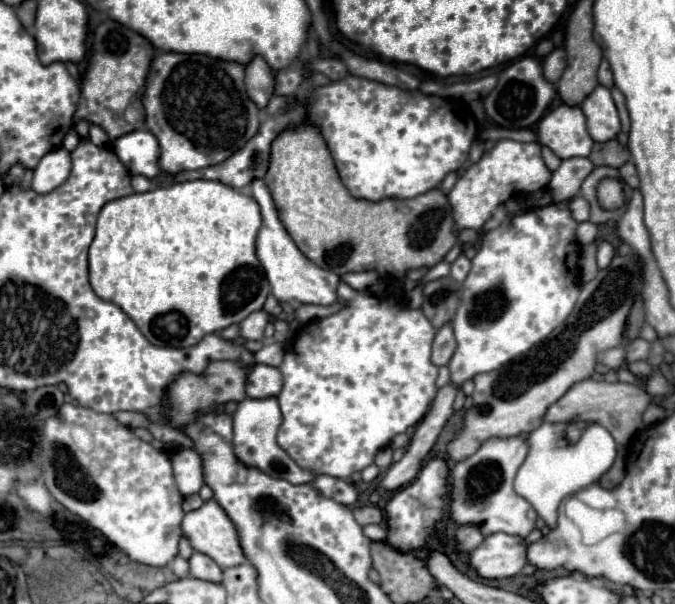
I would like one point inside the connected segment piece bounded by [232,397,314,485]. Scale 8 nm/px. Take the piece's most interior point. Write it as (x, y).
(256, 421)

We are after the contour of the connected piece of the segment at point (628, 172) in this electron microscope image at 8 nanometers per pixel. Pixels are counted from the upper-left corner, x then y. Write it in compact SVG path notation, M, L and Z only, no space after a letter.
M632 161L624 163L618 171L620 171L620 179L622 179L626 185L630 185L632 189L638 187L638 175L636 175L636 167L634 167Z

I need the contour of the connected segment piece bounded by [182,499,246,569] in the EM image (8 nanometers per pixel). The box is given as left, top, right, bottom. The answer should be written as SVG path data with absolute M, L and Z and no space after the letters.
M214 499L206 501L200 509L194 509L184 515L182 535L188 537L194 551L212 557L222 569L242 565L246 561L246 557L242 555L242 547L238 547L238 533L234 531L234 525L230 523L230 519L226 519L226 513Z

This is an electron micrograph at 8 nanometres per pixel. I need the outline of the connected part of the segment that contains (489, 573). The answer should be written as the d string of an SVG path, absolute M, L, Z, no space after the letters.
M494 533L468 555L468 565L482 579L512 577L526 565L526 547L520 537Z

